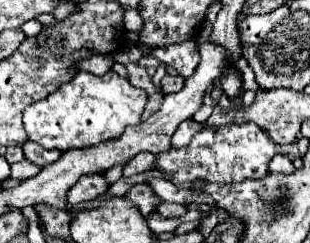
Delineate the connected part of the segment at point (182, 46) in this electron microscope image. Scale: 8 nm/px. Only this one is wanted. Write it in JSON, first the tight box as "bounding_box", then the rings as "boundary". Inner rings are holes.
{"bounding_box":[151,39,199,79],"boundary":[[[191,39],[191,41],[177,43],[177,45],[167,45],[167,47],[155,49],[151,55],[157,57],[159,61],[163,61],[165,65],[175,67],[177,73],[187,79],[187,77],[193,73],[193,69],[197,67],[197,63],[199,63],[197,39]]]}

